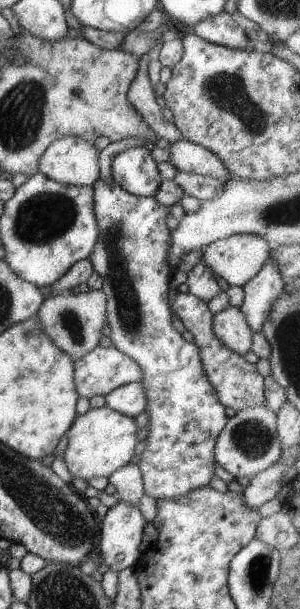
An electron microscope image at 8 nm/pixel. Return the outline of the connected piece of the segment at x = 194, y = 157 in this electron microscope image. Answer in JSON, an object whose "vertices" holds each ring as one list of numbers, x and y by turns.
{"vertices":[[180,139,168,144,170,164,177,171,206,175,216,180,230,180,230,174,210,150,193,142]]}

